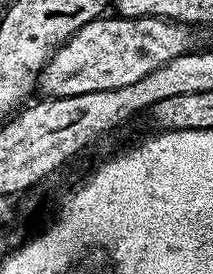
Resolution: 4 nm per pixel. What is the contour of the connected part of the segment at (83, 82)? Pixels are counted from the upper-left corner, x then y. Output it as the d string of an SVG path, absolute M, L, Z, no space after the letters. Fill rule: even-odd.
M159 17L108 18L92 19L77 29L61 47L57 47L38 76L39 90L44 90L45 96L61 99L78 93L120 89L132 85L134 81L142 81L146 73L154 73L154 69L174 61L189 50L189 28L185 24Z

